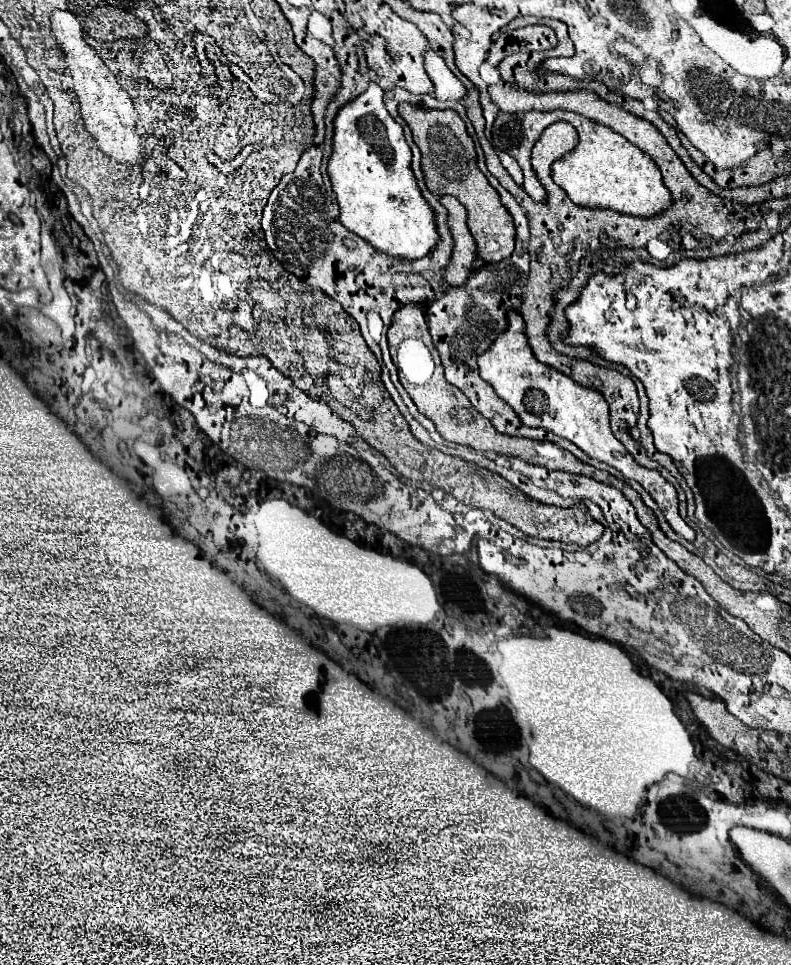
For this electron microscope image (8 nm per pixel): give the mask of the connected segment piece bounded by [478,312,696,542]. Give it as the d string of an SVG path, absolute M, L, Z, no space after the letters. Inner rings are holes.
M506 312L506 320L508 320L506 330L502 334L498 334L494 344L484 354L478 356L480 376L516 412L516 416L520 418L522 424L532 426L532 428L550 430L556 436L566 438L572 444L576 444L590 458L596 458L604 464L616 468L618 472L624 474L624 478L636 480L654 498L654 502L660 506L670 528L678 536L692 542L696 534L678 514L678 498L676 498L674 486L668 484L660 476L658 470L648 470L648 468L638 466L634 462L634 458L630 456L630 452L626 452L626 448L616 440L616 436L612 434L610 424L608 424L608 404L606 404L604 396L598 394L596 390L590 390L590 388L576 384L574 380L556 372L554 368L540 364L534 358L534 354L526 342L524 322L522 322L520 314L518 312Z

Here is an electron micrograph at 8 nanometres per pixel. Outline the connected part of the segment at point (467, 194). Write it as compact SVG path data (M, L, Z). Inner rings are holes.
M408 102L398 104L398 114L410 126L412 138L422 154L422 172L428 190L434 196L450 194L464 204L468 212L468 228L476 240L476 254L484 262L500 262L514 250L514 224L508 210L502 206L498 192L488 184L486 176L476 166L474 142L466 132L466 124L454 110L430 110L412 106Z

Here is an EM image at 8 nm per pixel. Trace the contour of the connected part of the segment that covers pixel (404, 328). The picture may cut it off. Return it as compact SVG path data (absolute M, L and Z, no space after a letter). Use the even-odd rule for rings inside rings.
M406 304L406 306L402 306L398 312L394 312L392 324L390 324L388 334L386 334L386 336L388 336L388 346L390 346L390 356L392 356L394 362L396 362L396 352L398 352L398 346L400 346L402 340L406 340L406 338L418 338L418 340L422 340L422 338L418 336L418 326L428 328L426 316L424 316L424 306L422 306L422 304Z

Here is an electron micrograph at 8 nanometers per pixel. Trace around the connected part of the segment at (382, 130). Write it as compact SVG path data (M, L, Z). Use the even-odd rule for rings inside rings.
M370 84L368 90L356 100L344 104L334 116L334 138L332 138L332 156L328 160L328 176L332 182L332 190L340 204L340 222L374 248L406 260L416 260L426 256L436 242L438 232L434 228L434 214L428 202L422 198L416 178L410 170L410 146L404 140L402 126L388 114L382 102L382 88L378 84Z

